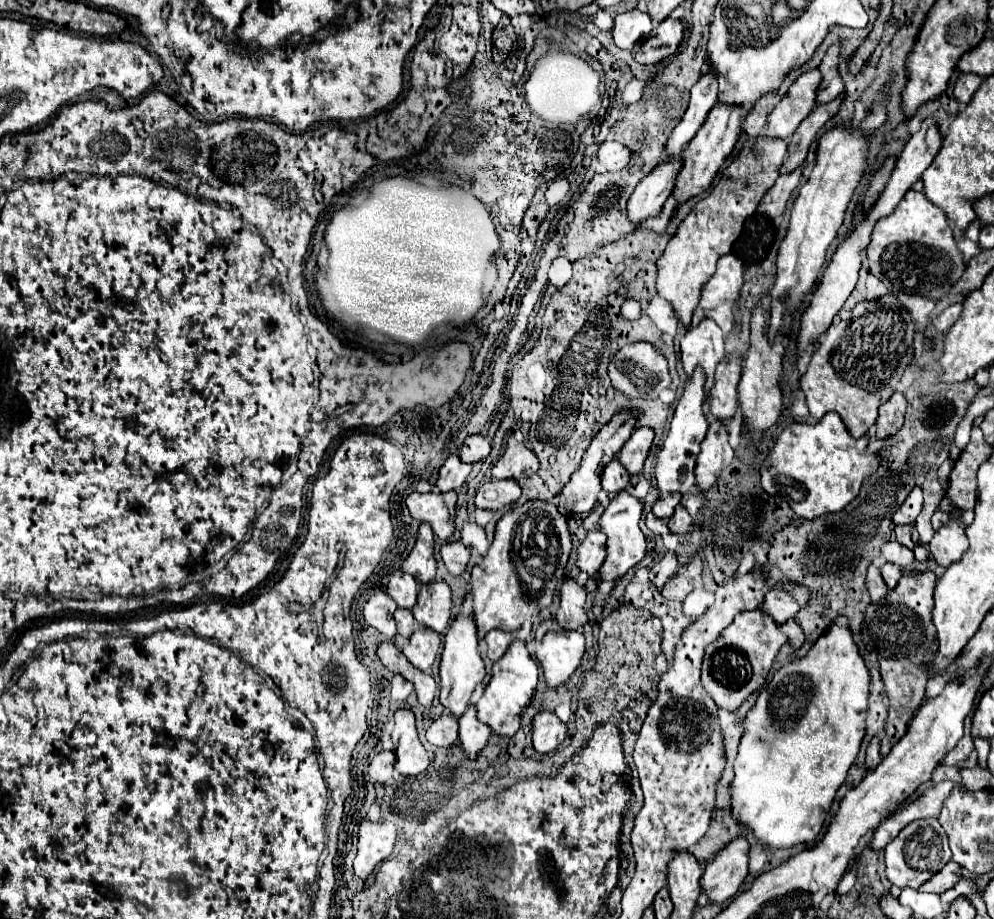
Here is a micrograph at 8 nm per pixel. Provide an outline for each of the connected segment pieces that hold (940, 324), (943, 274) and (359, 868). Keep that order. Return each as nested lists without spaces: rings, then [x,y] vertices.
[[[955,303],[955,305],[947,307],[939,317],[933,319],[935,331],[949,331],[951,325],[961,317],[961,313],[963,313],[963,305],[961,303]]]
[[[913,189],[903,197],[891,215],[877,221],[867,247],[867,263],[871,273],[881,279],[891,293],[933,299],[947,295],[951,285],[955,285],[959,275],[965,271],[963,255],[957,249],[945,211]]]
[[[369,819],[359,823],[359,849],[353,863],[357,877],[369,877],[375,867],[389,857],[395,845],[395,835],[397,831],[393,823],[373,823]]]

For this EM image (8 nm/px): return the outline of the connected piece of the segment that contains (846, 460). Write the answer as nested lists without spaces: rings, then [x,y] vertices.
[[[827,413],[815,425],[787,425],[771,449],[765,469],[761,467],[761,485],[769,495],[787,501],[803,519],[837,513],[859,495],[865,477],[871,477],[883,463],[879,453],[865,453],[867,445],[869,435],[853,439],[837,413]]]

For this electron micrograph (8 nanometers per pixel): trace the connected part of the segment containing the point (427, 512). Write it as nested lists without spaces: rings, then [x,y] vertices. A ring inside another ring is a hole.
[[[435,491],[411,493],[405,503],[407,503],[411,515],[423,523],[429,523],[439,539],[447,541],[453,537],[455,525],[453,525],[449,509],[445,505],[443,493],[435,493]]]

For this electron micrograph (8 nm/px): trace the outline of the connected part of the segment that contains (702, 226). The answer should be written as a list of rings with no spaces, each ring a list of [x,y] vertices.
[[[749,139],[735,161],[723,171],[713,191],[689,211],[689,215],[679,223],[677,233],[669,239],[657,261],[657,293],[673,305],[675,317],[685,329],[691,325],[691,315],[699,303],[703,281],[707,283],[707,279],[715,273],[717,259],[731,251],[731,245],[741,235],[745,221],[755,213],[761,197],[779,177],[779,167],[785,155],[787,145],[781,139]]]

